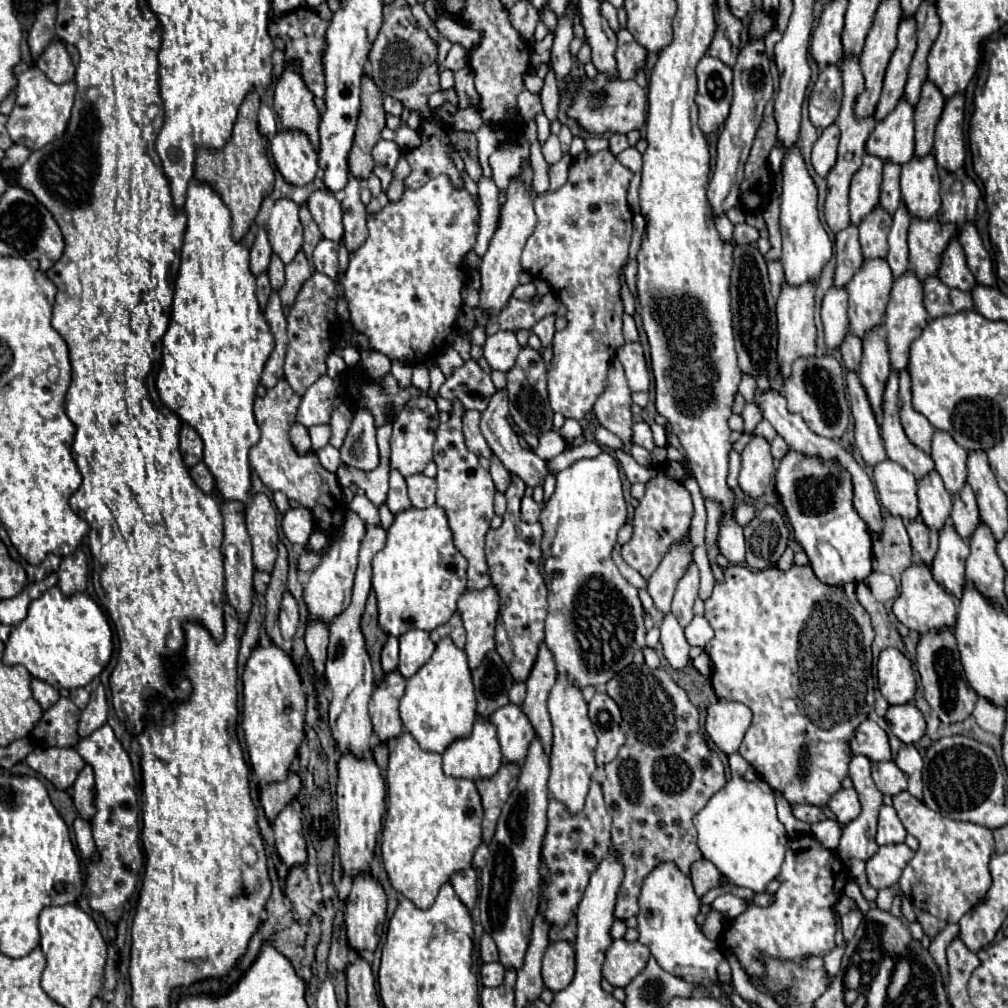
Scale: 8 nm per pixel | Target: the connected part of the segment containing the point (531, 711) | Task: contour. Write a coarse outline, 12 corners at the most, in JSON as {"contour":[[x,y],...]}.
{"contour":[[541,644],[525,682],[525,716],[551,752],[547,696],[557,680],[553,656]]}

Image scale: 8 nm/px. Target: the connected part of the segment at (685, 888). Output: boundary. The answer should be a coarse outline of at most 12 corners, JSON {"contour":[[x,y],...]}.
{"contour":[[675,862],[641,886],[637,930],[663,970],[717,982],[723,954],[695,922],[699,896]]}

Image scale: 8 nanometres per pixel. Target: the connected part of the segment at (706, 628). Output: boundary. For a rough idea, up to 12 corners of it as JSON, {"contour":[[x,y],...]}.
{"contour":[[693,616],[693,644],[701,648],[713,638],[705,616]]}

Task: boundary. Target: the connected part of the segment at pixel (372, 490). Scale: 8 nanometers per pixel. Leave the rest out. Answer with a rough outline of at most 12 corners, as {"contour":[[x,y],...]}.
{"contour":[[389,458],[367,476],[353,476],[345,464],[339,464],[337,474],[341,486],[357,484],[367,498],[381,506],[387,498]]}

